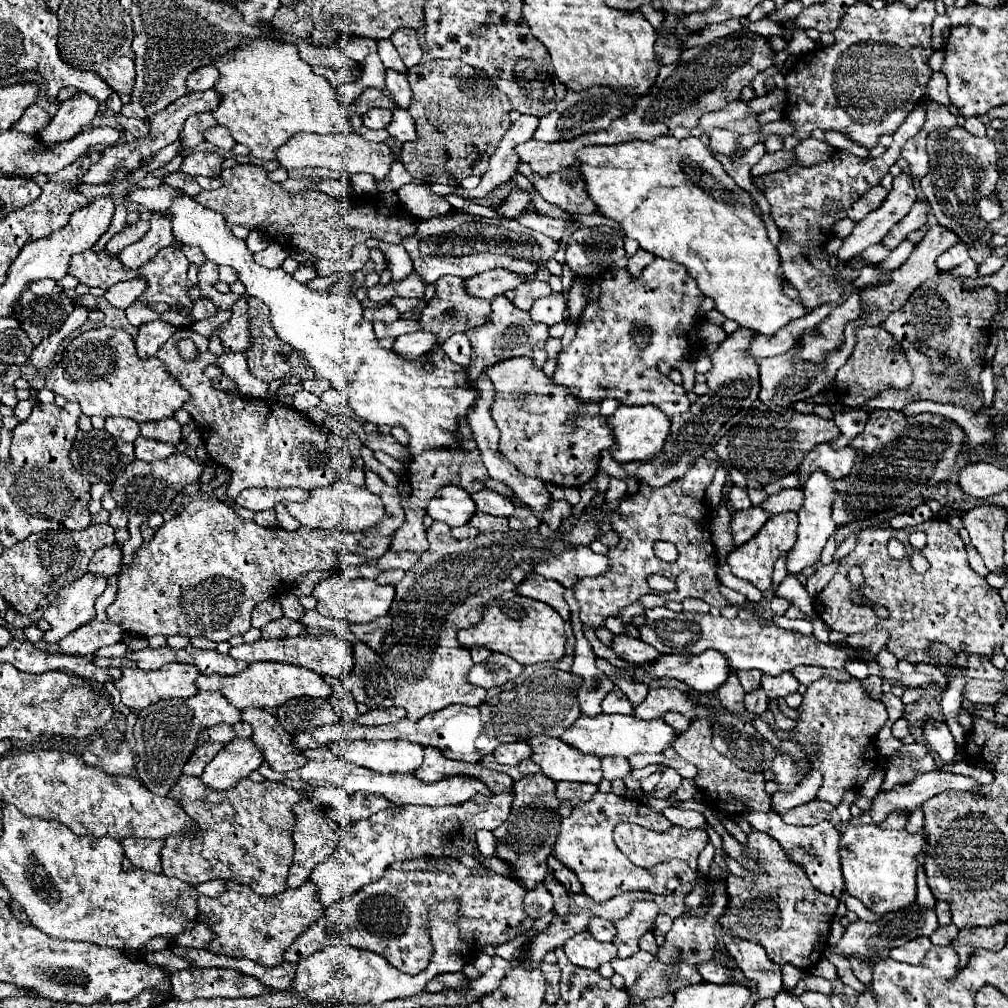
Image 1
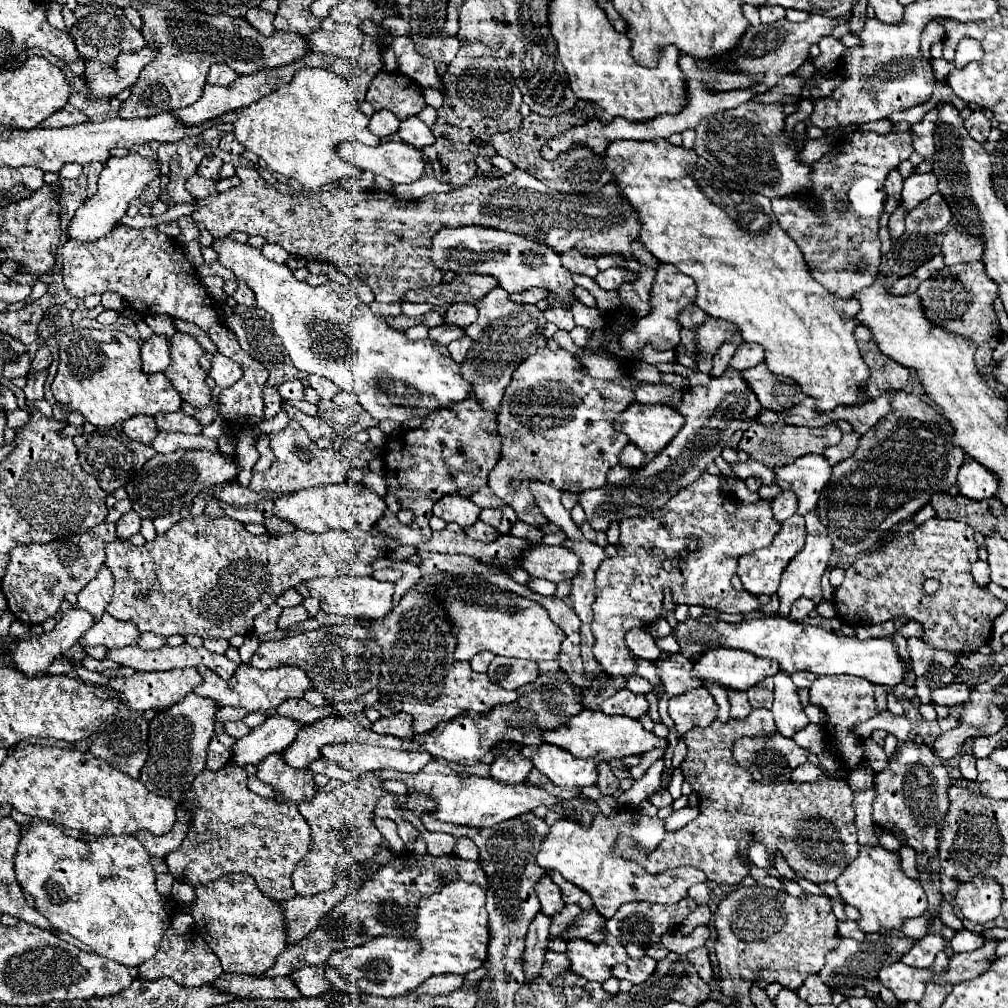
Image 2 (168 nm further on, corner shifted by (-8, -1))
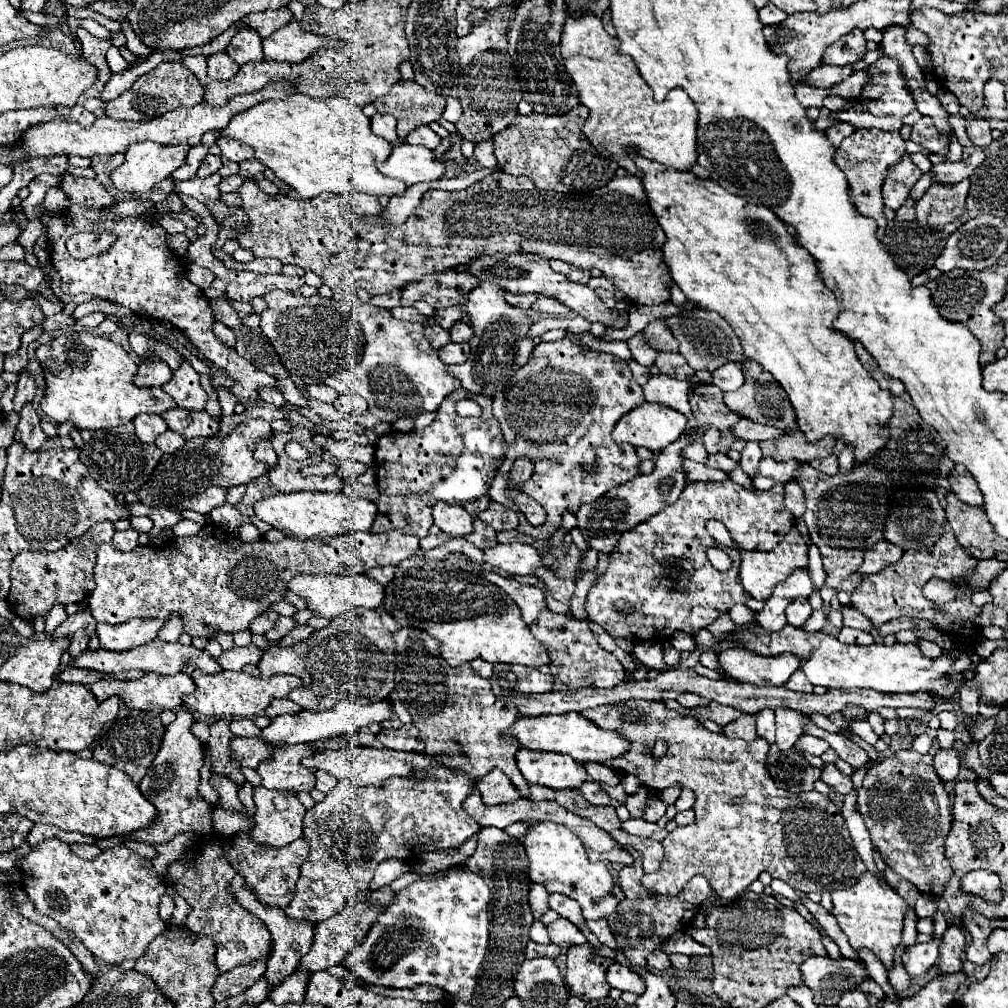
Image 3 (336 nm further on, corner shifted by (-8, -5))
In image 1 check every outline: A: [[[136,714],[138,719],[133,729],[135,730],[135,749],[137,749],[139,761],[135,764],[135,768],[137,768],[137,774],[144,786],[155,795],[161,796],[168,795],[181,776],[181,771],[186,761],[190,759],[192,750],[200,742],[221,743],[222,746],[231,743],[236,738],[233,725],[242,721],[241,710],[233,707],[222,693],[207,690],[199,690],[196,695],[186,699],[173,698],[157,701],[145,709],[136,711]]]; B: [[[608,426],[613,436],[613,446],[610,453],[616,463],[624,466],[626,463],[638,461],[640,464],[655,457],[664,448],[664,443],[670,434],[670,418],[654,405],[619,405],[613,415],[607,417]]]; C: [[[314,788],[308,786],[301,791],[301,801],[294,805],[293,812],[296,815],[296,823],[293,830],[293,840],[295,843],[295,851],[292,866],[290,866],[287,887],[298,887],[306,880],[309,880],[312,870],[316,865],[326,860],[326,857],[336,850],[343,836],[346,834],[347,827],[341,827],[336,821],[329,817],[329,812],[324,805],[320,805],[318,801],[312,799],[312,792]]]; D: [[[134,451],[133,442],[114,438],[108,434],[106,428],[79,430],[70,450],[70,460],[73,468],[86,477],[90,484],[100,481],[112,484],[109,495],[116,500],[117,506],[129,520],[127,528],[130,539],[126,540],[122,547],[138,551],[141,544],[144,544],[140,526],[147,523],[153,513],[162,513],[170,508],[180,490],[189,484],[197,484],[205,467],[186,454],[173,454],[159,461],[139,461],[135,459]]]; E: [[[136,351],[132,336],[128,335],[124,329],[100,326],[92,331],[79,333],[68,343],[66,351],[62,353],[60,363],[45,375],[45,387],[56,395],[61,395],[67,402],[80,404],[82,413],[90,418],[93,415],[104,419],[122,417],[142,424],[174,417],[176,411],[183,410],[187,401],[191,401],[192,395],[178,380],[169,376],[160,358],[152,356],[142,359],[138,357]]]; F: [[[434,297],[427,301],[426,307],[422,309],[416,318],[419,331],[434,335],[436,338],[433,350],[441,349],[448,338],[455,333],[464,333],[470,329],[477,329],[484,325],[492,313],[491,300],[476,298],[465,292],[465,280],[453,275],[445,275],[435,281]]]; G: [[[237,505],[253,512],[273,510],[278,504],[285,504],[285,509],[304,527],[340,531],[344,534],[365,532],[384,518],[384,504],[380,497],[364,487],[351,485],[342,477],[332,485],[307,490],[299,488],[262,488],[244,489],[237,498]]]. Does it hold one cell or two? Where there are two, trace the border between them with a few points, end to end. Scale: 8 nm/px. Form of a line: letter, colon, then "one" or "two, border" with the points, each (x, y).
A: two, border (232, 726), (226, 722), (219, 722), (208, 726), (199, 735), (200, 741)
B: one
C: one
D: two, border (135, 459), (123, 471), (112, 484)
E: one
F: one
G: two, border (310, 490), (307, 499), (288, 501), (285, 504)

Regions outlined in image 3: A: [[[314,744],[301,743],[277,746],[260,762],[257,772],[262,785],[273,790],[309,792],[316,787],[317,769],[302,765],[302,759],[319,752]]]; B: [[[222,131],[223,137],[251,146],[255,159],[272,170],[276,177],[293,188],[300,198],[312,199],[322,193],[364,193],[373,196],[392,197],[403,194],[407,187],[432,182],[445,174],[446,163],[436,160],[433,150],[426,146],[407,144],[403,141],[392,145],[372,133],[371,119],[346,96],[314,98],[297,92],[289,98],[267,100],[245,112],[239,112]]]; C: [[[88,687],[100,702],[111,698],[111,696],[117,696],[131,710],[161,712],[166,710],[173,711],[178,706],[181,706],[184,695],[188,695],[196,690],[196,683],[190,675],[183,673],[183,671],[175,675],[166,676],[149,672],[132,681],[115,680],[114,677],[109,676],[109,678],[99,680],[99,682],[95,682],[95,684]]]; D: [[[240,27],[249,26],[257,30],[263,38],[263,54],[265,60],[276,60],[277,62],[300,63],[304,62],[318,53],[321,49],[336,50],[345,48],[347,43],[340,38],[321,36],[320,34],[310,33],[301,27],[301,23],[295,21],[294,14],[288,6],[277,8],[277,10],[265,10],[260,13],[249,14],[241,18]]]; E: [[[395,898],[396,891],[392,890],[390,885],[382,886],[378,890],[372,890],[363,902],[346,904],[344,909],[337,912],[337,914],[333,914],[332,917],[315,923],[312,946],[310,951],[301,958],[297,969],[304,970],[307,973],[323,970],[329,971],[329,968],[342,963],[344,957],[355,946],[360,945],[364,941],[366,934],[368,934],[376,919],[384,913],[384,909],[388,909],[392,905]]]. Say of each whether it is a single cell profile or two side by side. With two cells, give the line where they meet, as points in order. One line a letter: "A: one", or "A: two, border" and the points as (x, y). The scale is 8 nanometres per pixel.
A: one
B: two, border (393, 145), (387, 157), (379, 160), (376, 167), (381, 173), (400, 180), (407, 186)
C: one
D: two, border (294, 21), (290, 21), (276, 29), (263, 39)
E: one

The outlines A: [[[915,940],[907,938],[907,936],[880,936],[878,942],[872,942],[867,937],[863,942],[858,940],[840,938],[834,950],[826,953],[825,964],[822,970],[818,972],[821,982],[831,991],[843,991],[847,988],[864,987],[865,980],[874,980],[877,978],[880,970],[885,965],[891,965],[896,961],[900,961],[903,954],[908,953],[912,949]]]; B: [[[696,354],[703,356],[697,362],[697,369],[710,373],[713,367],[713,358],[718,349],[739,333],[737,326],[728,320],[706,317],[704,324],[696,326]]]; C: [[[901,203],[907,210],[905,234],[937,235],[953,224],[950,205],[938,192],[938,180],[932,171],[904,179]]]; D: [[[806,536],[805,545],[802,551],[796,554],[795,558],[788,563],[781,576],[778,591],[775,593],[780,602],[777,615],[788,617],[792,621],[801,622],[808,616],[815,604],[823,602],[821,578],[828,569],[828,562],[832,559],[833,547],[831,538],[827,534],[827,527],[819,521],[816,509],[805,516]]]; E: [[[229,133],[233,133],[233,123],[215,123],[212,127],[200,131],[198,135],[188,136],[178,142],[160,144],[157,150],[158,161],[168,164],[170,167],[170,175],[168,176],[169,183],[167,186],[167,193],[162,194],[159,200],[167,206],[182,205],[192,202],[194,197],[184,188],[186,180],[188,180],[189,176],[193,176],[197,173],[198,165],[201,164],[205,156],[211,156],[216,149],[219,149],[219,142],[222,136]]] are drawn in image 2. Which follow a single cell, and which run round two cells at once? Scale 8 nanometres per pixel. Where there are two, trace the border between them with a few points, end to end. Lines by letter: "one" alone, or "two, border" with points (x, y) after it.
A: one
B: one
C: two, border (937, 192), (935, 191), (907, 211)
D: two, border (815, 603), (808, 597), (801, 596), (791, 605), (787, 616)
E: one

